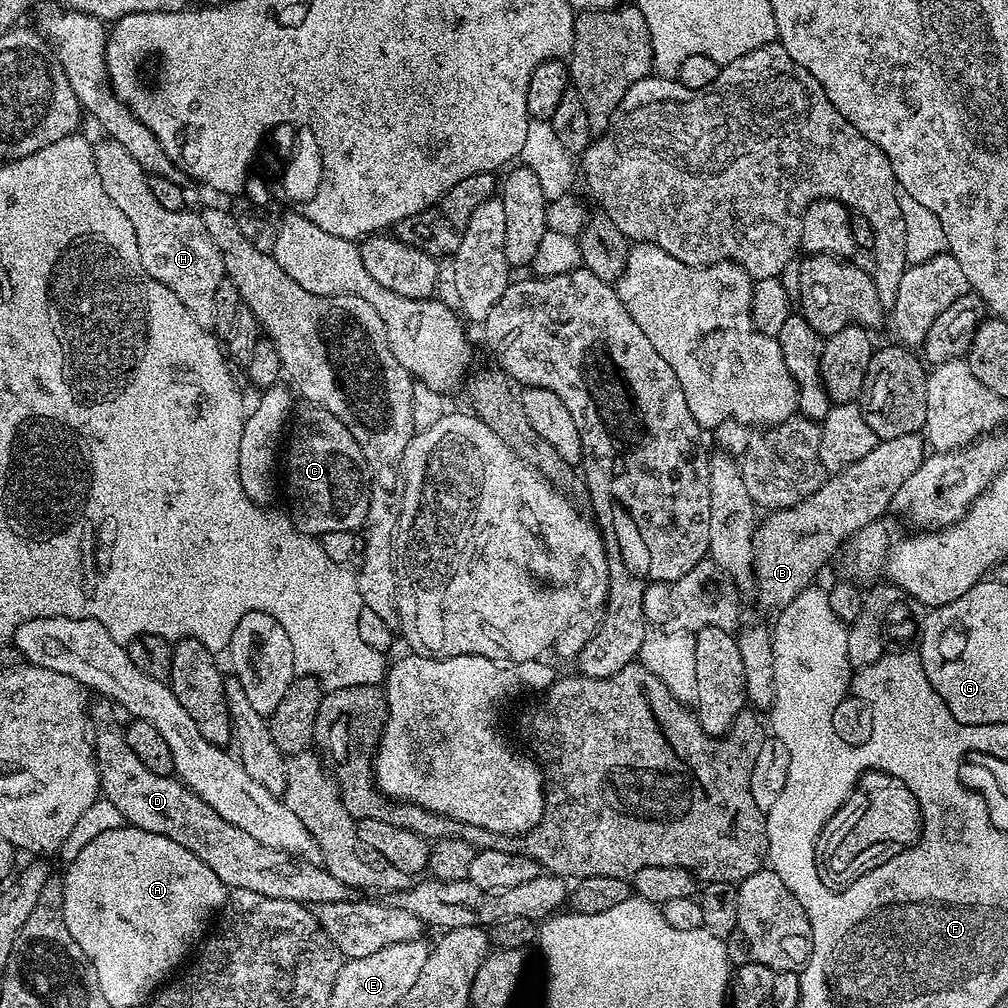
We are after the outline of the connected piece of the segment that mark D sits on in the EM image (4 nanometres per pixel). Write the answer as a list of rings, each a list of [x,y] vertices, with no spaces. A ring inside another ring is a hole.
[[[103,698],[97,701],[97,704],[95,701],[91,705],[90,720],[96,723],[94,751],[100,790],[105,799],[118,806],[131,827],[162,834],[178,842],[178,846],[186,846],[186,850],[202,858],[202,862],[206,862],[206,866],[222,878],[225,888],[229,890],[254,890],[254,894],[266,894],[266,898],[282,898],[305,906],[349,899],[349,887],[338,882],[338,878],[334,878],[327,868],[270,846],[262,846],[262,842],[250,838],[246,830],[238,830],[221,818],[175,775],[163,776],[146,770],[146,766],[138,762],[134,750],[126,746],[121,725],[116,725],[118,712],[112,701]]]

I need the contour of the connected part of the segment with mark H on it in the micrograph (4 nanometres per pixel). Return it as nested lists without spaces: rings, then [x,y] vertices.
[[[104,138],[92,149],[94,166],[98,166],[98,178],[102,178],[102,190],[110,194],[110,202],[130,218],[130,226],[134,226],[134,234],[138,238],[138,255],[142,258],[142,266],[146,266],[146,274],[158,282],[162,282],[194,314],[194,322],[209,330],[215,329],[218,309],[215,302],[215,291],[225,278],[224,263],[218,246],[214,246],[214,238],[210,238],[210,230],[206,230],[206,222],[202,222],[200,212],[189,210],[166,210],[154,198],[148,185],[150,176],[117,140]]]

